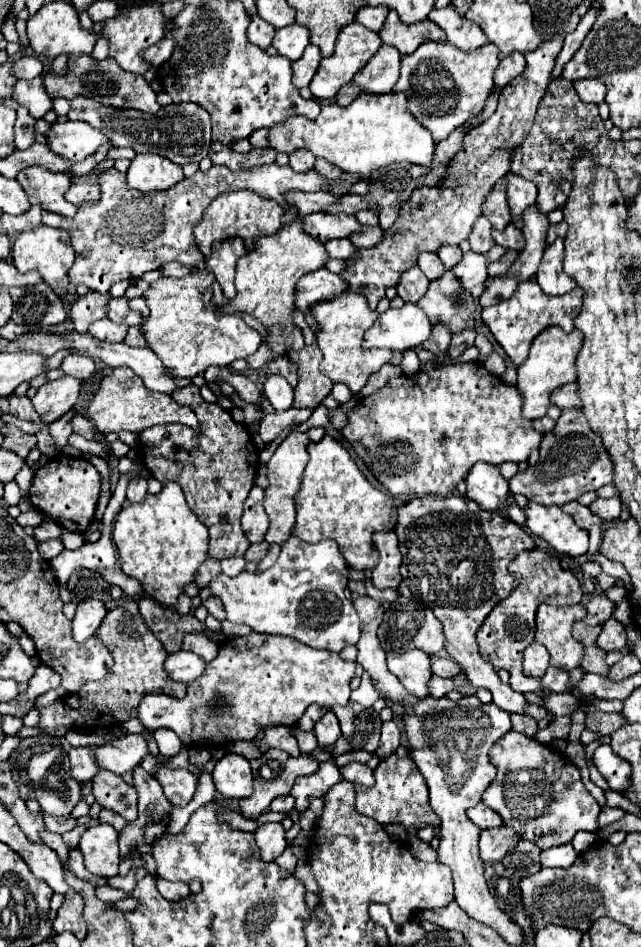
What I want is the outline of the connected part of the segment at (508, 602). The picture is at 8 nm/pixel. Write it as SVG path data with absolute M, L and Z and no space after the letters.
M531 549L531 551L521 551L511 563L509 563L509 573L515 577L517 587L511 591L511 595L503 601L499 601L483 625L477 631L477 645L479 653L487 663L491 663L495 669L505 669L509 671L509 685L517 693L527 693L533 691L541 695L541 679L527 679L523 675L521 667L521 657L523 651L533 643L535 637L535 611L541 603L551 603L551 605L577 605L583 597L581 585L575 579L571 571L561 569L559 561L545 553L543 549Z

